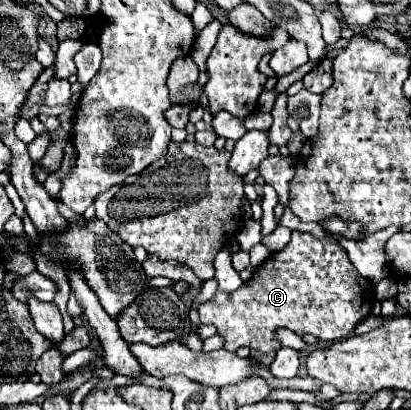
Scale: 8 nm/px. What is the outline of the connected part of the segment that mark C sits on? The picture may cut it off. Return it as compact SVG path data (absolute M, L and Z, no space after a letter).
M293 232L289 244L269 256L239 290L217 292L201 304L199 318L203 324L217 326L217 332L225 338L225 350L249 346L267 354L279 348L273 338L275 328L289 328L299 336L313 334L325 342L347 338L371 314L373 294L373 284L357 272L335 240L317 240L311 234Z

